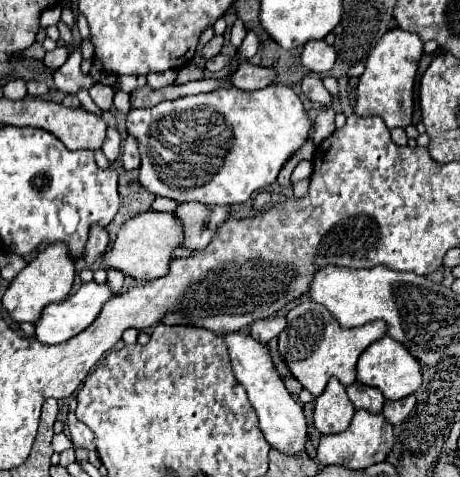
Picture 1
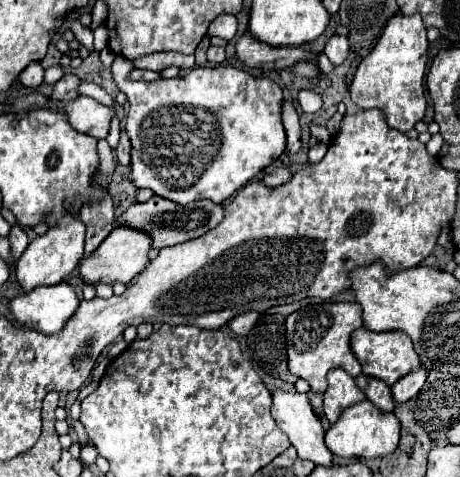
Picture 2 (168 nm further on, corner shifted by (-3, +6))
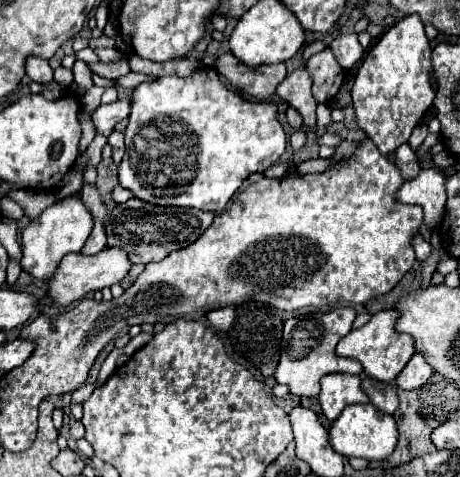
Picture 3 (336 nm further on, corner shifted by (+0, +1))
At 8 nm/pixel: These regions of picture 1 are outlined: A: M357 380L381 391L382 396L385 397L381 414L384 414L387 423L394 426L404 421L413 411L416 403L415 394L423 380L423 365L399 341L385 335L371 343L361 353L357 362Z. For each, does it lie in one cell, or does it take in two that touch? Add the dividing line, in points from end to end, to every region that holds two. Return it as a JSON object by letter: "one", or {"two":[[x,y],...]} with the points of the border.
{"A":{"two":[[414,394],[407,394],[399,399],[385,400]]}}

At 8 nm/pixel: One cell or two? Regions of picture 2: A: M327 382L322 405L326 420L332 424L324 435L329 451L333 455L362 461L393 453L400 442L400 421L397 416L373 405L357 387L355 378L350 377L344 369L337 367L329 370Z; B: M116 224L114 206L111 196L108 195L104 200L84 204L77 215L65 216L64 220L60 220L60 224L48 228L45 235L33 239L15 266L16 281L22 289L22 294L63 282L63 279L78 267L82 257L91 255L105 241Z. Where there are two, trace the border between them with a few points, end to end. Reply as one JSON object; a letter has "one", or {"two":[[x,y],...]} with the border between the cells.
{"A":{"two":[[365,397],[363,400],[349,406],[332,424]]},"B":{"two":[[77,215],[85,227],[83,240],[84,255]]}}

